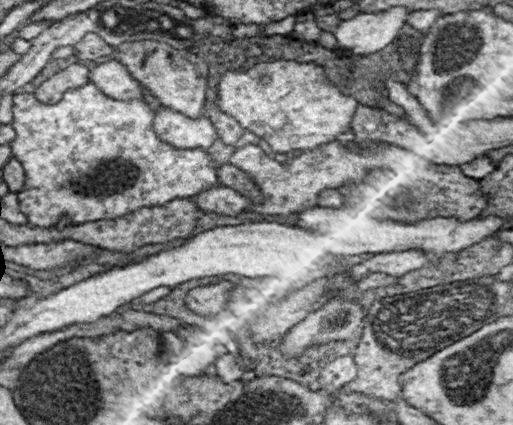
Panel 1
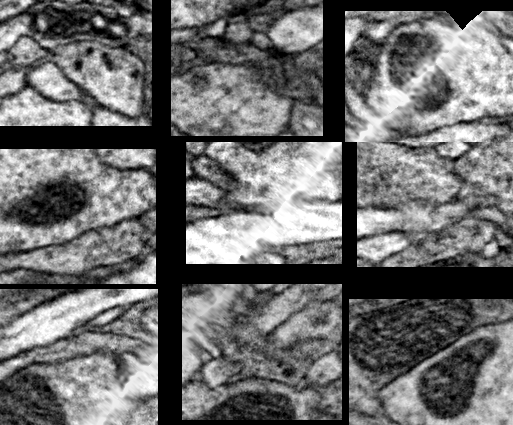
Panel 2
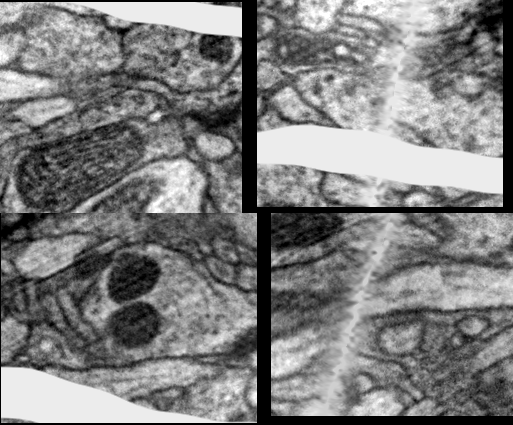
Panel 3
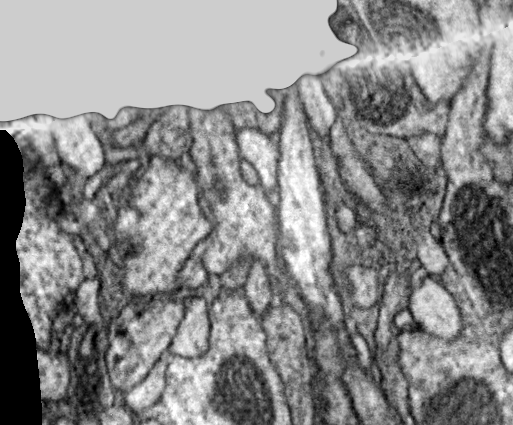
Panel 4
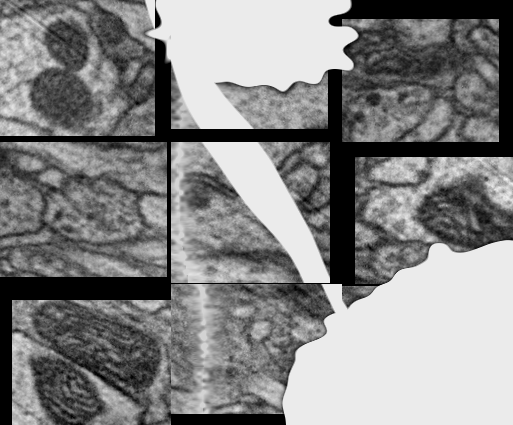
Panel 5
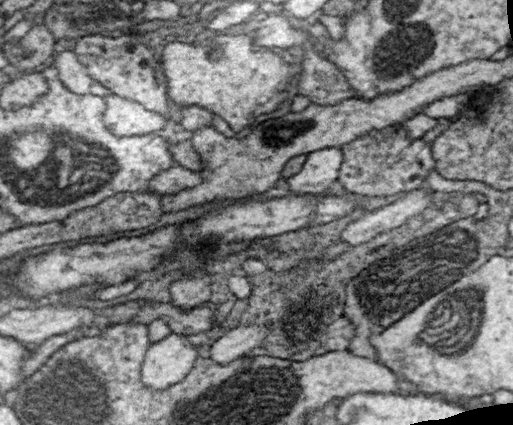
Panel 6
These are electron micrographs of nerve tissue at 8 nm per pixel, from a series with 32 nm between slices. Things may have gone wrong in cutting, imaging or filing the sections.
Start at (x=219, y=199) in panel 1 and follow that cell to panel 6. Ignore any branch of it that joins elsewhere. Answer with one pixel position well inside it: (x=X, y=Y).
(x=165, y=183)

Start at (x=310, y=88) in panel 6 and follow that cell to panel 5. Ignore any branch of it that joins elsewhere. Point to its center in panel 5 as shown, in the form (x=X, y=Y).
(x=139, y=127)

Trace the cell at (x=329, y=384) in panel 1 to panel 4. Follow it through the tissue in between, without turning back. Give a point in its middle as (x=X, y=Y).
(x=426, y=145)

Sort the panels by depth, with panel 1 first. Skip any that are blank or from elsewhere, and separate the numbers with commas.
1, 2, 3, 4, 5, 6

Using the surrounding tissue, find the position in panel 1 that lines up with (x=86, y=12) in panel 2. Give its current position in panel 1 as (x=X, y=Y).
(x=154, y=12)

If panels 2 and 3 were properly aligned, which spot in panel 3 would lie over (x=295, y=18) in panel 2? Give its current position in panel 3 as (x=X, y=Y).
(x=40, y=247)

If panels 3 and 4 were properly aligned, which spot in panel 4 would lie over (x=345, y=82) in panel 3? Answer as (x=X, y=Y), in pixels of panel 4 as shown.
(x=119, y=342)

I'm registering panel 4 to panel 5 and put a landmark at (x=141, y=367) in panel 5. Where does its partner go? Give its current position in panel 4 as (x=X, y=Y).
(x=390, y=105)

